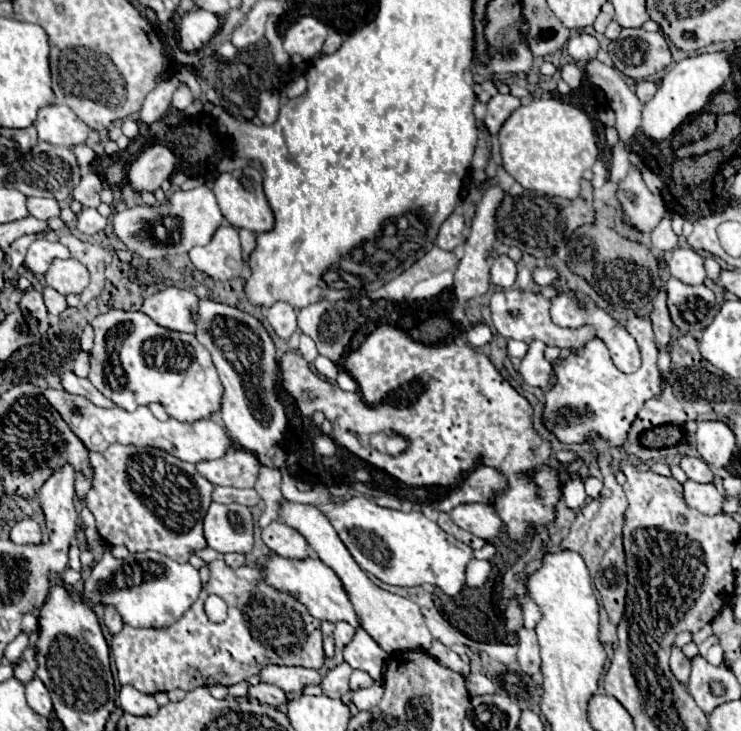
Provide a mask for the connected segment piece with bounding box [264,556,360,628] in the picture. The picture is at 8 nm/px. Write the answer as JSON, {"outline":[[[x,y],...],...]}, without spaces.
{"outline":[[[270,556],[266,566],[266,582],[278,590],[284,590],[288,594],[292,594],[294,598],[298,598],[300,602],[304,602],[310,610],[310,614],[318,620],[328,620],[328,622],[348,622],[350,626],[358,628],[360,620],[358,614],[338,578],[338,574],[328,568],[320,558],[306,558],[306,560],[288,560],[282,556]]]}

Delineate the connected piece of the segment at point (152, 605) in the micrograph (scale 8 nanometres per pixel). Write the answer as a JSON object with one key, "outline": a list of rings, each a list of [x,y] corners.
{"outline":[[[104,546],[102,560],[92,568],[90,578],[84,582],[84,598],[92,604],[112,604],[122,614],[122,620],[134,628],[164,628],[176,622],[196,602],[200,586],[200,574],[192,564],[174,562],[160,552],[130,554],[126,564],[124,560],[116,560],[112,556],[110,546]]]}

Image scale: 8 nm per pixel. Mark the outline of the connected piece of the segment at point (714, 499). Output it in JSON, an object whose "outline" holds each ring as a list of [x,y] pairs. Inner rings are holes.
{"outline":[[[688,480],[684,484],[684,500],[688,506],[700,510],[702,514],[720,514],[724,504],[724,494],[714,484],[698,484]]]}

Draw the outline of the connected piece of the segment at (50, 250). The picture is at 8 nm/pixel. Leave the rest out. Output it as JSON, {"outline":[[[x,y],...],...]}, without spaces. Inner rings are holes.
{"outline":[[[38,238],[30,244],[24,264],[34,274],[46,274],[52,260],[56,260],[56,258],[70,258],[70,250],[66,246],[62,246],[60,242],[56,242],[56,240]]]}

